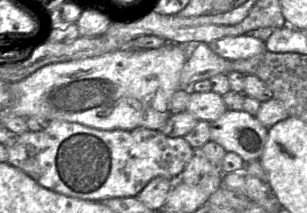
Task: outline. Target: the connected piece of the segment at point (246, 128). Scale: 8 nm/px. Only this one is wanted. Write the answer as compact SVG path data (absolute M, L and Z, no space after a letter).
M226 111L210 124L210 140L226 152L232 152L245 163L260 160L268 128L245 111Z

